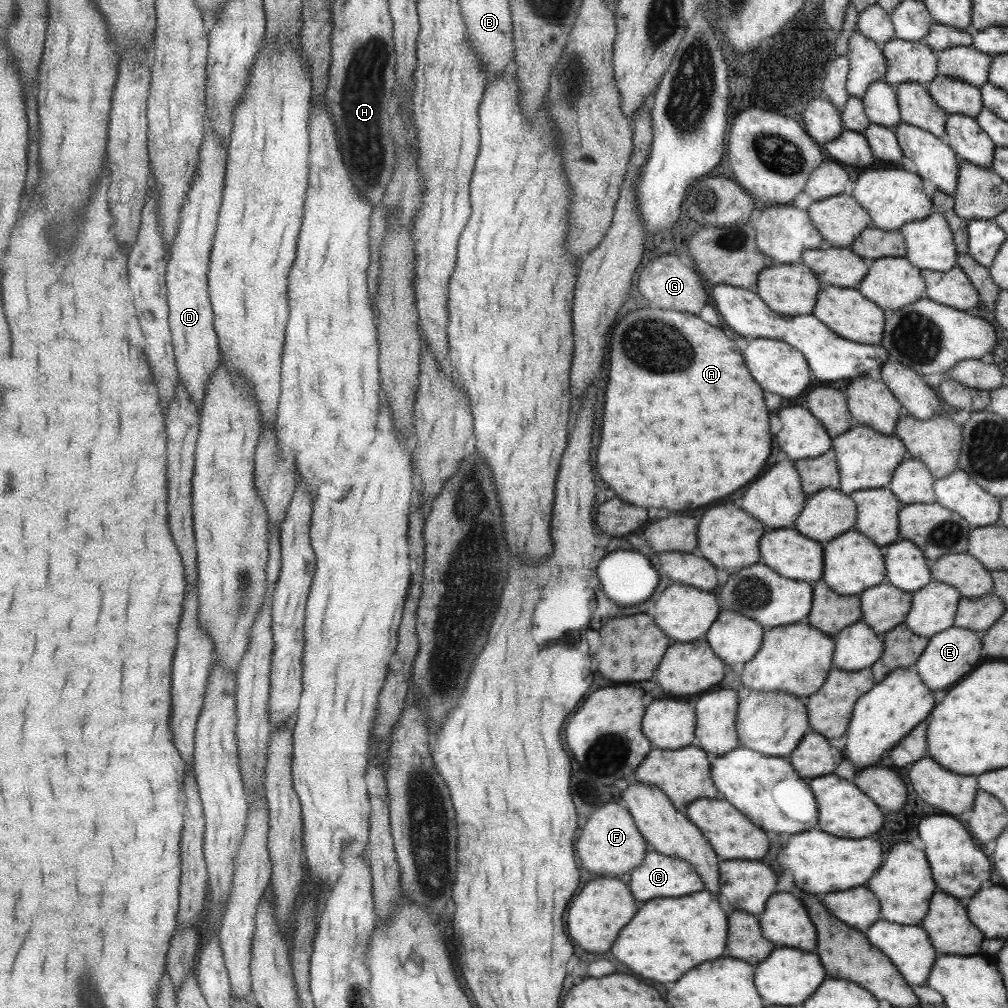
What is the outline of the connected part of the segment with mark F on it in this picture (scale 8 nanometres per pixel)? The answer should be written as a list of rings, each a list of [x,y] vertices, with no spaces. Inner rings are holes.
[[[609,802],[595,810],[589,820],[585,822],[585,828],[575,842],[575,852],[581,862],[581,866],[593,874],[625,874],[631,872],[644,859],[649,850],[646,840],[639,834],[631,815],[625,806],[619,802]]]

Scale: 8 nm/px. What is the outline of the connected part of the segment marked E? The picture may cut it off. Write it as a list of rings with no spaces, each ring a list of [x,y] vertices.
[[[951,625],[928,638],[926,647],[919,655],[917,662],[914,662],[908,669],[919,676],[927,689],[943,690],[943,688],[953,686],[957,680],[961,680],[977,664],[977,660],[983,660],[982,652],[979,633]]]

